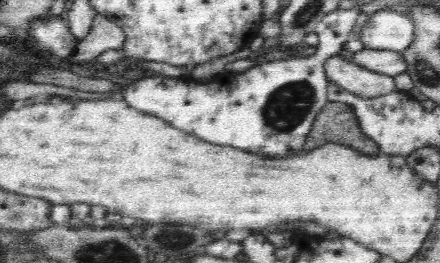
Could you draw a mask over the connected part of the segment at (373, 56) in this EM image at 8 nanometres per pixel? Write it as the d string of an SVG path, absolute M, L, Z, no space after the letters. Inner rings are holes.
M363 49L347 55L353 63L373 72L395 77L407 72L407 63L401 52L392 50Z

